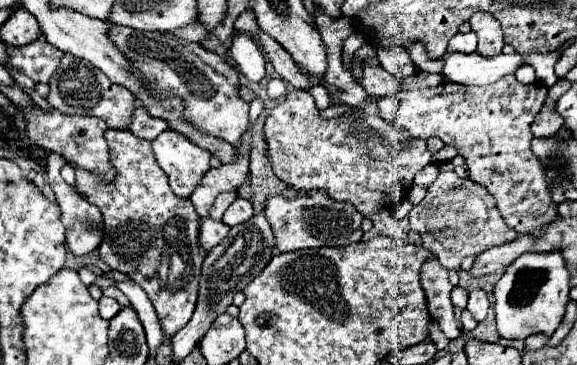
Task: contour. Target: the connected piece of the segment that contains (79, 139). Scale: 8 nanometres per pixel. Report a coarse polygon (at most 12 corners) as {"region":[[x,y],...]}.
{"region":[[32,105],[22,145],[114,177],[98,117]]}

